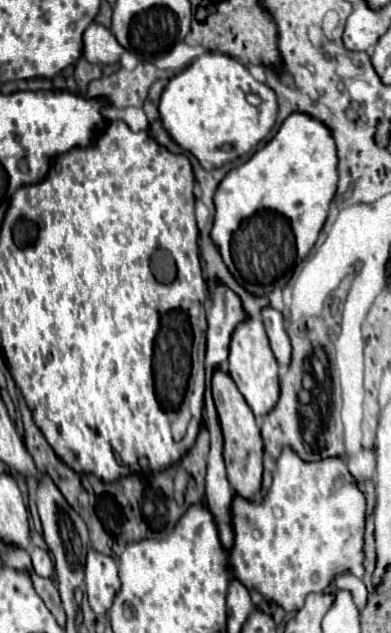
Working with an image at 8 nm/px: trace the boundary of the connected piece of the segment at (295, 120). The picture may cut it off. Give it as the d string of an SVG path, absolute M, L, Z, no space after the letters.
M293 113L265 147L257 149L243 165L231 169L219 183L211 241L219 249L227 269L233 271L233 255L237 255L233 231L249 239L249 227L253 223L285 223L293 231L293 255L305 259L323 229L335 189L337 155L329 129L309 115Z

